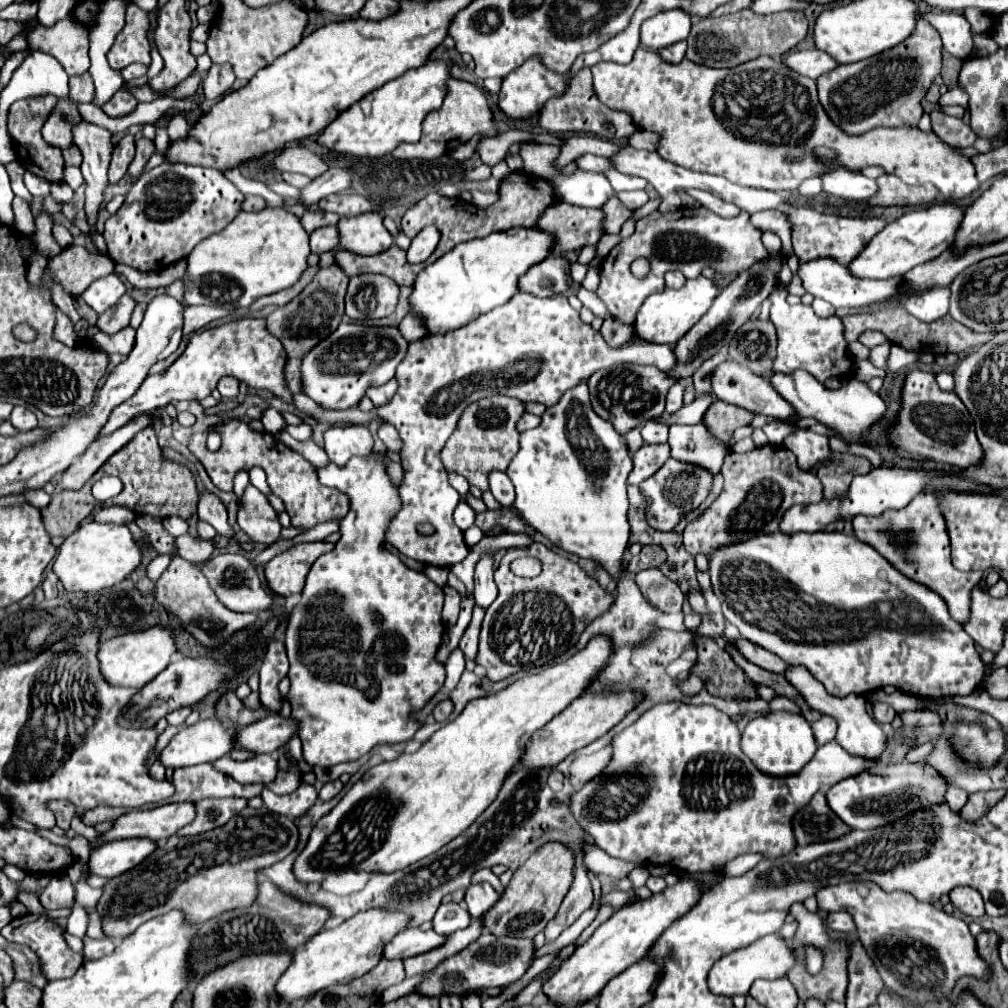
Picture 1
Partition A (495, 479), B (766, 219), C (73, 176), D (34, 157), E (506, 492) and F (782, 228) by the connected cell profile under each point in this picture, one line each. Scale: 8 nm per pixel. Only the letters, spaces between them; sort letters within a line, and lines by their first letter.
A E
B F
C
D

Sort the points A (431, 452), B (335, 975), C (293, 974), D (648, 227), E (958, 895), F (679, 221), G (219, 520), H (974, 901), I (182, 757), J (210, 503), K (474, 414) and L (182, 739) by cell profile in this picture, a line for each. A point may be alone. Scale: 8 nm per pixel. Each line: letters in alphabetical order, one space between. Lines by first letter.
A
B C
D F
E H
G J
I L
K

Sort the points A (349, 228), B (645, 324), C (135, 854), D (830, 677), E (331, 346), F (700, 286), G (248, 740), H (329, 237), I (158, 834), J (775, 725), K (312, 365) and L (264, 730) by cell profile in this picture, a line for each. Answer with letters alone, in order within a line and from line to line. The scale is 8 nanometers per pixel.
A
B F
C
D
E K
G L
H
I
J

